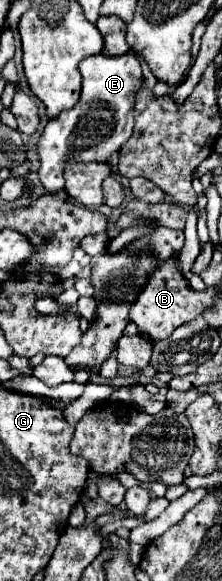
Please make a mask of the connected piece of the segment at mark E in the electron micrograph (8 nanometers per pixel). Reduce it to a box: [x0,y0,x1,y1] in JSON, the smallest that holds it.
[38,55,142,193]

